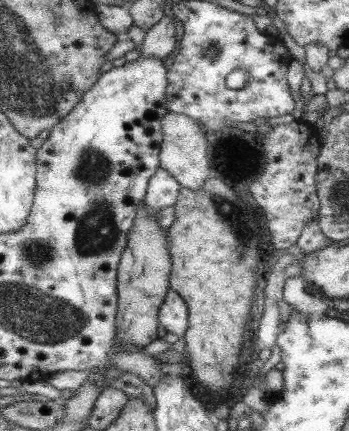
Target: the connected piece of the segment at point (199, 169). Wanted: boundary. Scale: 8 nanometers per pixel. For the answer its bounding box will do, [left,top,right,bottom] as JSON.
[159,112,210,190]

